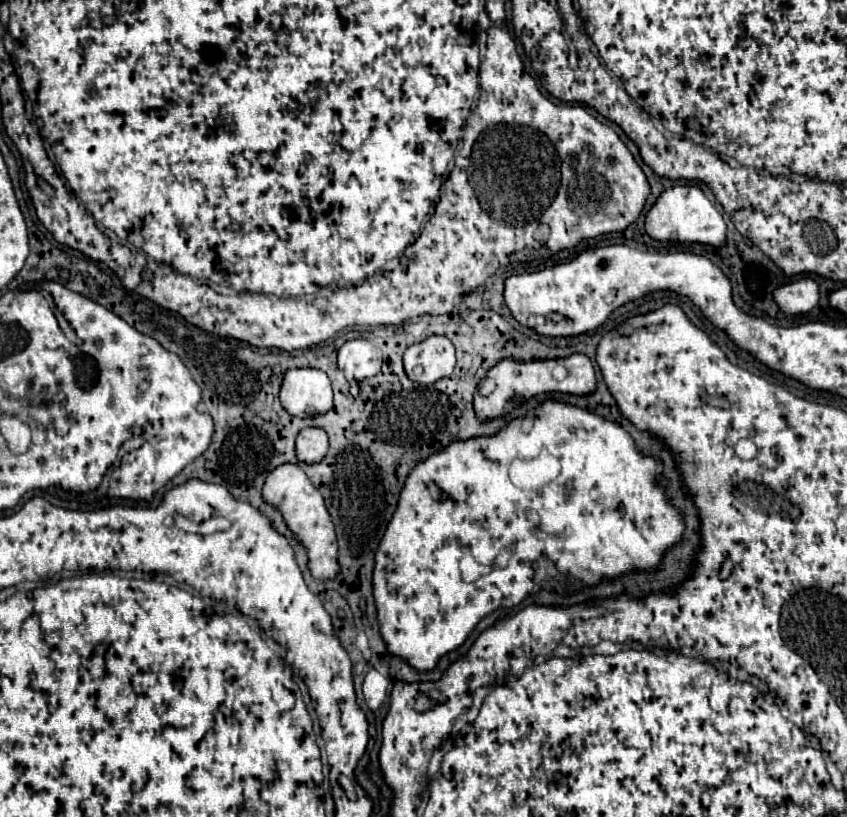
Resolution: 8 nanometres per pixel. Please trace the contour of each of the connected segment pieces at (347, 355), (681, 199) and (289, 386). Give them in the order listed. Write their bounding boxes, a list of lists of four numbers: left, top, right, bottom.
[[338,339,382,379],[646,185,726,245],[280,369,332,417]]

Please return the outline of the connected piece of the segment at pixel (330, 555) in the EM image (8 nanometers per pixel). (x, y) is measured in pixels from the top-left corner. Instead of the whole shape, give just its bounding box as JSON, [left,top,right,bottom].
[262,463,338,581]

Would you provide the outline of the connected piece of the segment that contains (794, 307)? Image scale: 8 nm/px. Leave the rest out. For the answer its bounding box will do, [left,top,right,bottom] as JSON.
[774,277,818,315]

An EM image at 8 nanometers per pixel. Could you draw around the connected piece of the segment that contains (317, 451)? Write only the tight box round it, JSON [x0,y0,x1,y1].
[296,427,328,463]

